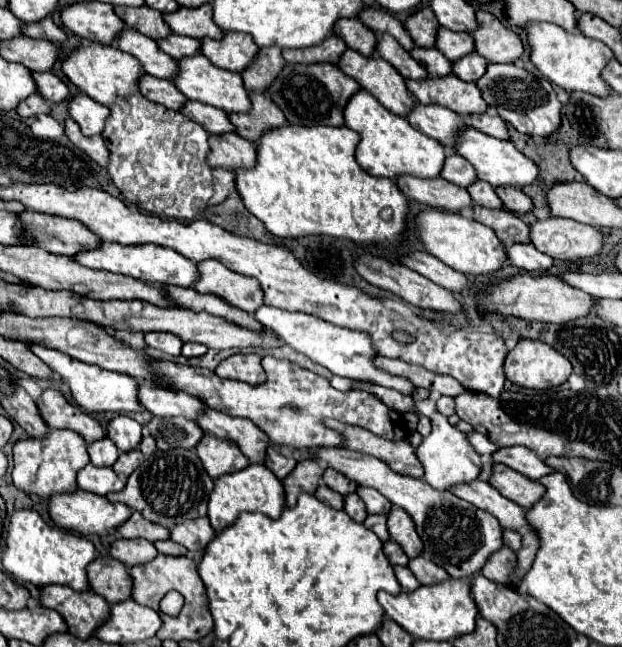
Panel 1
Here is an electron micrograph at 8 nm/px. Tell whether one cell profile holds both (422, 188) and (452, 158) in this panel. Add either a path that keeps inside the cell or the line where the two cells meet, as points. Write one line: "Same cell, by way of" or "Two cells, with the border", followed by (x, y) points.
Two cells, with the border (441, 176), (443, 179), (450, 181), (452, 184), (458, 185), (459, 187), (467, 188)

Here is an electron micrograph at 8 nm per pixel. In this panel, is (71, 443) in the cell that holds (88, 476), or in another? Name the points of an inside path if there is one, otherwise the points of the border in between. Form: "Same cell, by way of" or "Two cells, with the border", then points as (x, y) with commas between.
Two cells, with the border (78, 488), (77, 473), (81, 469), (83, 469), (83, 467), (89, 465), (90, 462)

